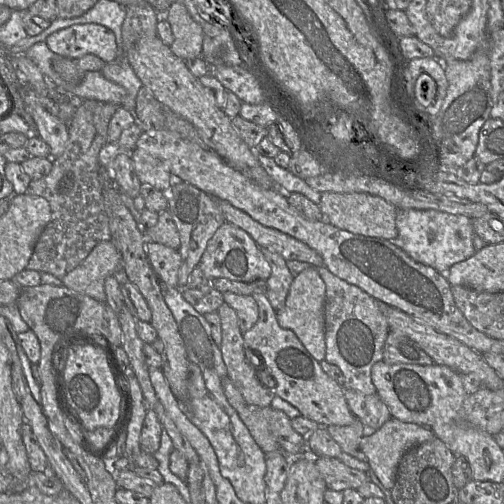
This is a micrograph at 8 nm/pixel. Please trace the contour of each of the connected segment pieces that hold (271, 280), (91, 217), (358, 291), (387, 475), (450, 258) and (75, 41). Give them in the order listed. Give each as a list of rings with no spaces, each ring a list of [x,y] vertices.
[[[260,248],[271,266],[271,274],[266,280],[269,299],[275,311],[280,310],[286,302],[294,276],[287,267],[287,261],[278,253]]]
[[[84,100],[68,124],[69,140],[63,154],[52,158],[51,172],[40,179],[32,180],[26,193],[45,198],[51,207],[51,220],[42,231],[33,254],[27,264],[27,269],[46,272],[62,280],[64,276],[80,265],[90,252],[101,242],[112,239],[109,217],[105,210],[101,186],[101,164],[99,154],[108,143],[107,138],[100,136],[94,125],[96,107],[101,102],[97,100]]]
[[[326,266],[317,267],[326,285],[324,304],[326,361],[340,368],[344,375],[344,389],[365,395],[377,393],[372,382],[372,366],[383,360],[383,350],[389,332],[386,317],[378,300],[361,288],[334,275]]]
[[[392,417],[372,436],[364,436],[360,447],[370,470],[387,489],[392,490],[402,456],[411,448],[434,437],[435,434],[429,428]]]
[[[398,209],[396,216],[398,236],[391,240],[415,261],[447,273],[452,265],[476,253],[473,246],[472,218],[437,210]]]
[[[96,23],[63,28],[48,36],[45,42],[51,51],[69,58],[93,54],[104,62],[111,63],[119,56],[114,32]]]

